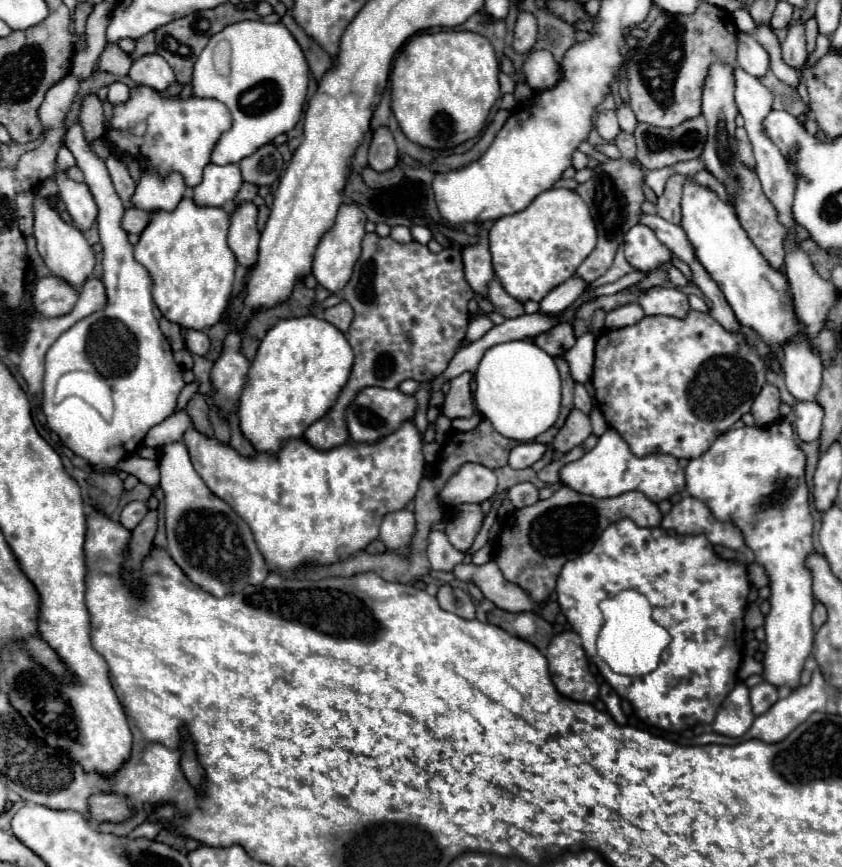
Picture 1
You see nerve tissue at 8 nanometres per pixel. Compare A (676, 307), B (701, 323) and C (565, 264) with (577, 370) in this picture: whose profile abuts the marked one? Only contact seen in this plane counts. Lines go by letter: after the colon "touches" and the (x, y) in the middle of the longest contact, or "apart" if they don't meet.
A: apart
B: touches (593, 361)
C: apart

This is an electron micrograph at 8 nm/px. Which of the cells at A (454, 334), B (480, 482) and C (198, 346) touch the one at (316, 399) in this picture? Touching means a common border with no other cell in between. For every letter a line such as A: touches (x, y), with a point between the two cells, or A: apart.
A: touches (340, 390)
B: apart
C: apart

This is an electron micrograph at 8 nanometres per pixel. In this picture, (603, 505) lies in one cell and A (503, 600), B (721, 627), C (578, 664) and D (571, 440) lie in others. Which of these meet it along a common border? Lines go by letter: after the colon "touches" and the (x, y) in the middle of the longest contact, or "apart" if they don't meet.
A: touches (515, 583)
B: touches (597, 539)
C: apart
D: apart

